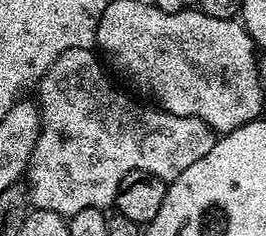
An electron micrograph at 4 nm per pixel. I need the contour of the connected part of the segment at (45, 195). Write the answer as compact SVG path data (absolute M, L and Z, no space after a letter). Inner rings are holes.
M90 48L65 50L37 85L42 124L25 173L29 200L35 208L53 210L64 218L77 210L110 209L121 178L133 170L157 174L168 182L177 179L193 162L205 158L217 139L211 127L197 118L174 116L158 106L142 108L130 100L111 84L98 59Z

